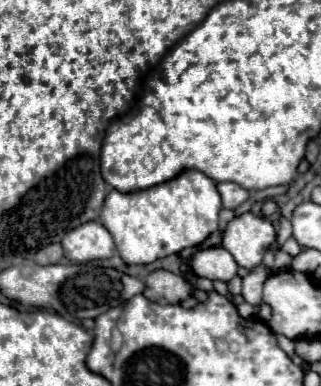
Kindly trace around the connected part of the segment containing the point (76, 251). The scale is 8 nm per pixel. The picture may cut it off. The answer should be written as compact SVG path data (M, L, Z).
M86 222L74 230L70 230L62 238L64 254L72 262L90 262L90 260L104 260L116 254L114 240L110 232L98 222Z

